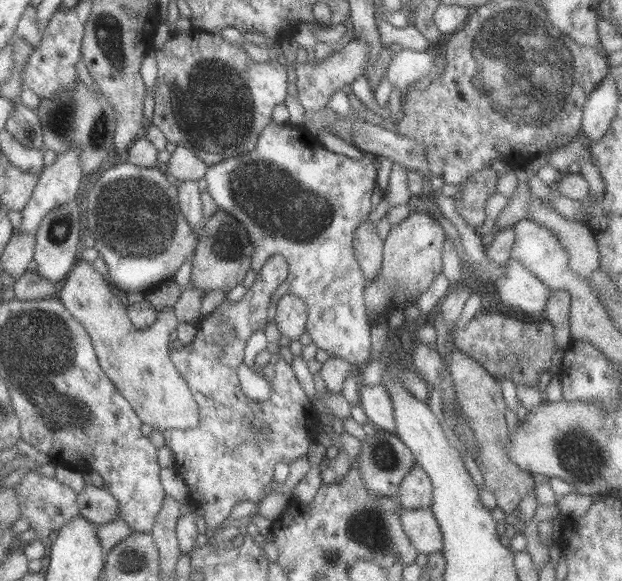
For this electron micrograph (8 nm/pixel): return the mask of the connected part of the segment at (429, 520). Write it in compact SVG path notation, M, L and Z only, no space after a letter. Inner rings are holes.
M401 507L398 515L406 537L418 553L430 556L442 551L442 530L431 508L408 511Z

